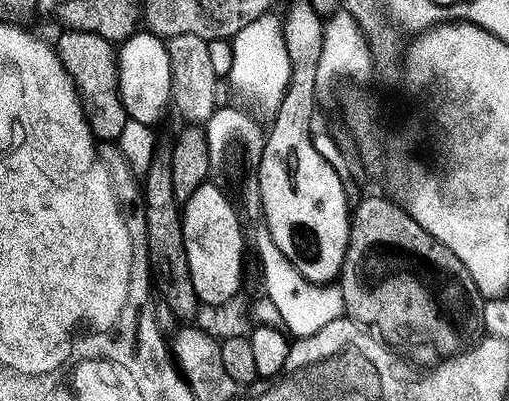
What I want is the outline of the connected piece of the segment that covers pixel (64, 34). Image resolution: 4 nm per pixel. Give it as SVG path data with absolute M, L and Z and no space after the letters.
M66 29L60 32L59 40L54 40L53 46L65 73L75 86L75 92L79 94L79 103L83 106L83 116L87 118L91 134L99 141L118 141L121 129L125 129L129 116L119 96L116 48L108 39L97 33Z

